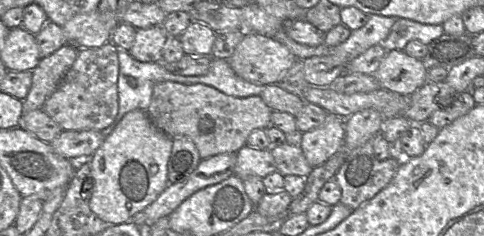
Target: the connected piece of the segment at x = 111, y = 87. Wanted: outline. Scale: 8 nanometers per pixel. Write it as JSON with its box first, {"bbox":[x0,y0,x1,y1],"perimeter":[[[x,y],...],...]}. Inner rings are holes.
{"bbox":[42,42,118,131],"perimeter":[[[108,42],[98,48],[79,49],[75,62],[68,70],[57,89],[45,101],[42,109],[63,131],[102,131],[113,123],[118,112],[118,76],[118,49],[112,42]]]}

